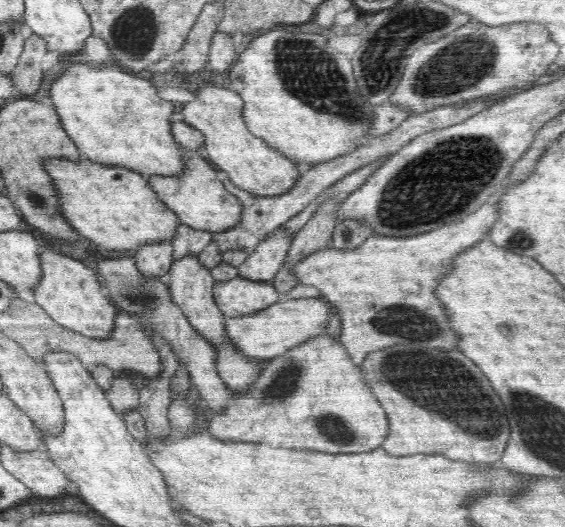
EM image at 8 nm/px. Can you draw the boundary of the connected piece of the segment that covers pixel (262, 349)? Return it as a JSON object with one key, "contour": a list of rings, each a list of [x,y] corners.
{"contour":[[[322,297],[281,299],[259,312],[240,317],[225,317],[225,330],[232,344],[247,358],[261,360],[279,356],[286,350],[326,333],[332,305]]]}

